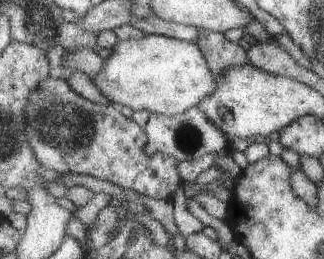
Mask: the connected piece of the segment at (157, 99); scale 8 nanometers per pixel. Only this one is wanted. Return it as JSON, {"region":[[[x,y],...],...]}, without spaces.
{"region":[[[146,34],[143,38],[119,41],[106,61],[105,70],[95,76],[94,83],[107,98],[134,112],[149,111],[165,116],[181,114],[197,106],[217,88],[216,75],[196,42]]]}

